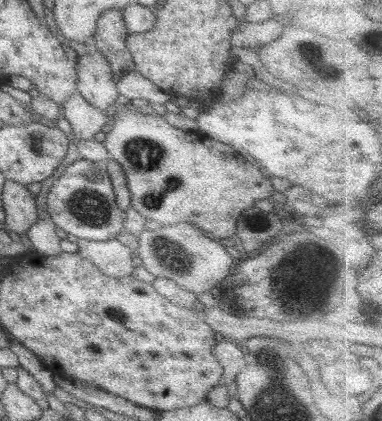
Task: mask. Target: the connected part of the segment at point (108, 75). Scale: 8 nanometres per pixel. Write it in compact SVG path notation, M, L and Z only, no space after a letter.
M90 48L90 54L76 59L78 94L97 110L105 112L117 98L111 67L101 52Z

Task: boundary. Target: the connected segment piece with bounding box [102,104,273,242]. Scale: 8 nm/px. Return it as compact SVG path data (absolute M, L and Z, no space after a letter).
M130 104L125 105L123 112L119 113L115 120L113 118L110 125L111 130L107 132L102 143L106 148L109 158L114 160L121 166L121 170L123 170L125 184L127 184L127 188L129 188L131 208L133 208L139 216L147 218L147 220L155 220L155 222L159 222L161 226L171 226L172 224L186 222L205 232L211 232L216 239L226 242L228 240L233 240L235 221L240 215L240 212L244 211L246 208L254 207L255 202L263 200L263 198L267 199L267 196L273 194L273 188L271 188L271 184L269 184L269 178L267 178L263 172L259 172L259 170L257 170L253 164L249 164L249 162L243 164L244 155L240 154L238 150L235 150L232 146L223 144L214 138L209 138L202 133L197 134L197 132L183 132L183 130L185 130L184 128L172 128L162 117L150 115L148 112L139 114L138 112L135 112L133 106Z

